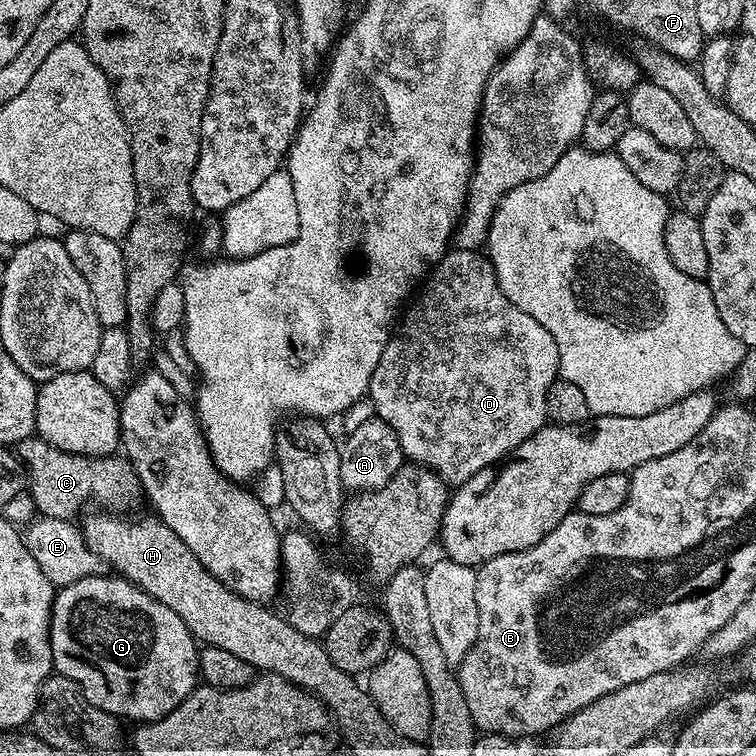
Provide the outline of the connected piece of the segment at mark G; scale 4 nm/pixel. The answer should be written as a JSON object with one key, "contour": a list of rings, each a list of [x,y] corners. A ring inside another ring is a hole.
{"contour":[[[115,574],[87,576],[63,585],[52,600],[50,618],[50,650],[52,667],[70,678],[94,706],[125,721],[160,720],[174,710],[195,688],[200,674],[198,641],[192,632],[170,610],[150,594]]]}

